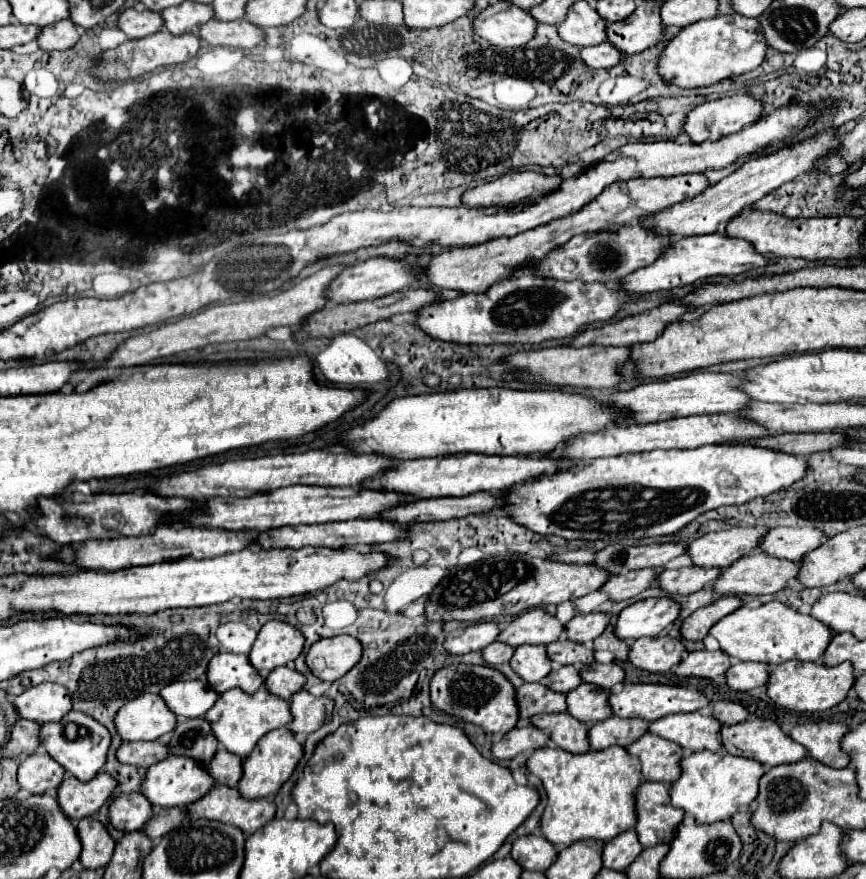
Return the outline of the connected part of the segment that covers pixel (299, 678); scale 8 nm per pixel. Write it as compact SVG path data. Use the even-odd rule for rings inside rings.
M278 667L270 671L270 675L264 679L264 687L272 695L284 701L288 701L296 691L300 691L304 683L306 683L304 675L300 675L296 669L290 669L290 667Z

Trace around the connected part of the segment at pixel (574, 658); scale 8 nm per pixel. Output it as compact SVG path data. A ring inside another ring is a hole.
M568 639L562 641L554 641L550 645L546 645L546 653L548 659L560 665L590 665L594 663L594 651L588 649L586 645L580 643L570 643Z

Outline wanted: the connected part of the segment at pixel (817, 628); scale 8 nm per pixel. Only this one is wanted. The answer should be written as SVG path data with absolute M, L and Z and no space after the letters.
M770 601L758 609L740 607L720 619L708 633L718 639L720 649L728 657L740 661L762 661L768 665L778 665L790 659L820 661L822 651L832 637L830 629L818 623L812 615L802 615L780 601Z

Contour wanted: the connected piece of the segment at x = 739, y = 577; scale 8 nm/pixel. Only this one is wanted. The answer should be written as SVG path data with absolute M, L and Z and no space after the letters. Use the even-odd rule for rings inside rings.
M754 553L744 555L730 567L726 567L720 577L712 583L718 595L762 595L776 593L786 587L790 579L798 573L796 561L770 559L768 555Z

